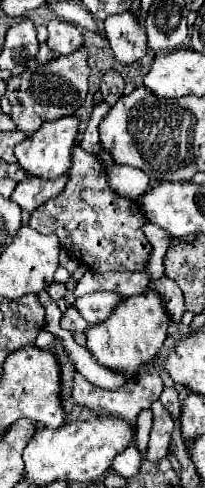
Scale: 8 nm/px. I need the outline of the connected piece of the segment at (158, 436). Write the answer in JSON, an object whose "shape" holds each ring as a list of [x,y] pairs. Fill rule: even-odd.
{"shape":[[[161,402],[151,404],[151,412],[153,412],[153,428],[151,428],[151,438],[149,438],[147,458],[149,460],[159,460],[159,458],[169,454],[173,420],[171,420],[171,414],[163,408]]]}

